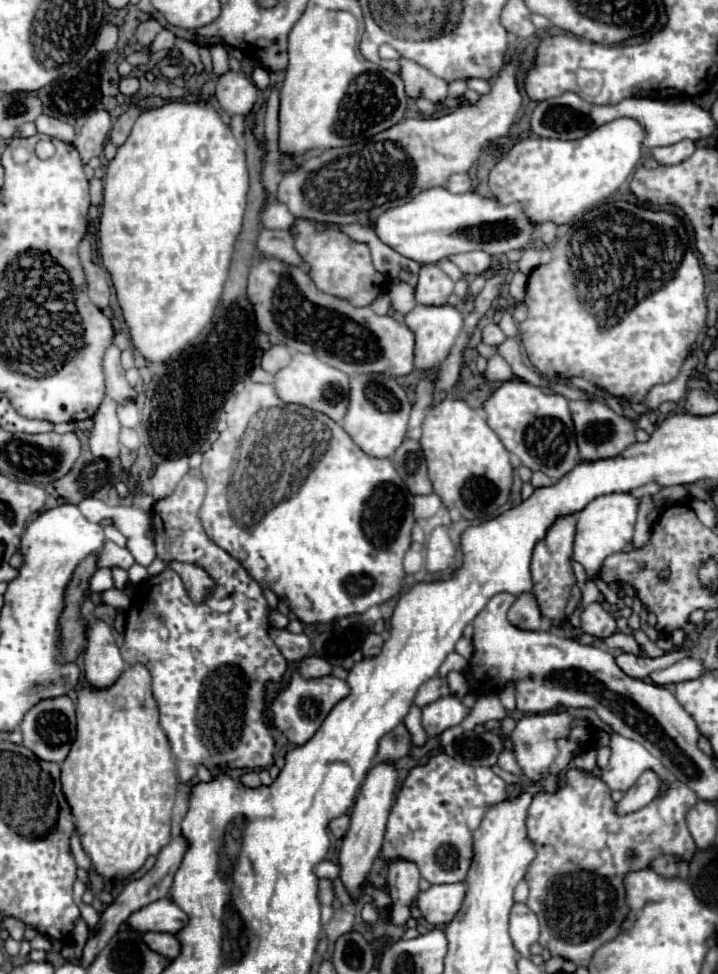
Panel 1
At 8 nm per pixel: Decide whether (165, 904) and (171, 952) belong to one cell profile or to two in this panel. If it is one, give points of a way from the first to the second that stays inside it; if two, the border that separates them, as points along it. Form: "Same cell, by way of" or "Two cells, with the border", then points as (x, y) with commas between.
Two cells, with the border (142, 933), (151, 931), (175, 935)

